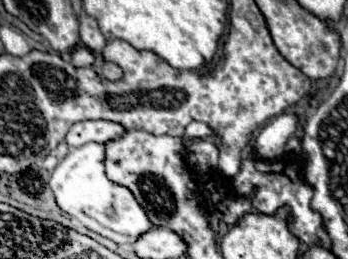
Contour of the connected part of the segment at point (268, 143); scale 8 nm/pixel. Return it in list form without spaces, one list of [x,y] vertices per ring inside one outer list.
[[[281,113],[271,119],[261,133],[255,137],[255,151],[261,159],[281,159],[285,153],[287,139],[297,131],[299,115],[295,113]]]

